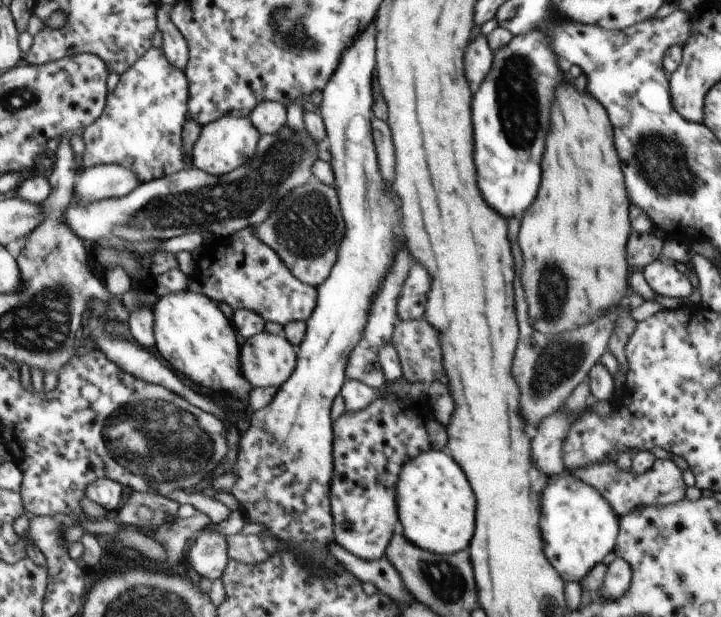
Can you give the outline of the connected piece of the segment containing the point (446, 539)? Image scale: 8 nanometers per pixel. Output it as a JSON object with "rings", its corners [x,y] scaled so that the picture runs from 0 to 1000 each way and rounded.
{"rings":[[[616,729],[583,734],[556,759],[549,783],[553,854],[580,888],[598,896],[627,898],[649,888],[657,865],[657,797],[638,755]]]}

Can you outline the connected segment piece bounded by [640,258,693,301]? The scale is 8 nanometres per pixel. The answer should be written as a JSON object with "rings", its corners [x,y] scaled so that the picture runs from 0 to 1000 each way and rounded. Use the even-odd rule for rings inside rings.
{"rings":[[[913,418],[888,439],[904,470],[915,480],[945,483],[951,488],[960,476],[960,460],[938,436],[935,426]]]}

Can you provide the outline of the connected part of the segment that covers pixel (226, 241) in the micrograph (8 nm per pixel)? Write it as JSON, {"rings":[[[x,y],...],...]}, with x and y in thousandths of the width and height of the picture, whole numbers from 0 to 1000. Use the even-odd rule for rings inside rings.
{"rings":[[[344,368],[315,384],[300,384],[291,395],[282,395],[283,405],[272,425],[273,454],[280,464],[282,476],[302,491],[313,491],[322,502],[344,501],[356,506],[368,520],[386,524],[393,528],[402,520],[424,522],[440,488],[440,465],[427,464],[416,457],[397,434],[391,420],[366,395],[354,379],[350,368]]]}

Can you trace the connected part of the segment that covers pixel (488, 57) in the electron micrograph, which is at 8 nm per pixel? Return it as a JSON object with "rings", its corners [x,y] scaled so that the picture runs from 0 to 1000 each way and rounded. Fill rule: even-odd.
{"rings":[[[666,55],[655,65],[655,71],[646,78],[646,123],[649,133],[655,139],[655,149],[660,149],[669,136],[669,130],[674,126],[674,120],[680,117],[680,107],[684,100],[684,81],[674,68],[674,58]]]}

